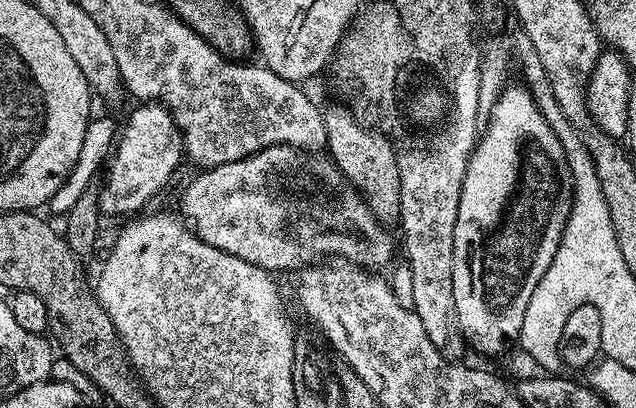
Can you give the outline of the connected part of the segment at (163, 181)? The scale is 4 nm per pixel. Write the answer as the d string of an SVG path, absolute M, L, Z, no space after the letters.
M146 101L137 107L133 119L120 131L107 166L109 179L103 182L101 192L101 208L106 215L131 216L144 211L144 206L169 185L171 176L183 162L183 135L168 107L156 101Z

